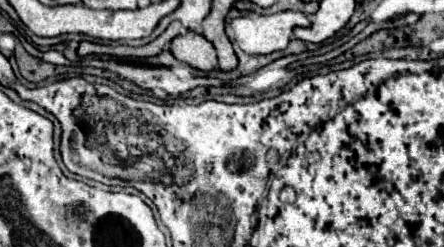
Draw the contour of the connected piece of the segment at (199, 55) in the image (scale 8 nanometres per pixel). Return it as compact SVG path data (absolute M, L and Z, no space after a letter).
M186 31L184 35L174 37L174 41L170 43L170 51L178 61L184 61L200 71L216 69L216 51L212 43L200 33Z

